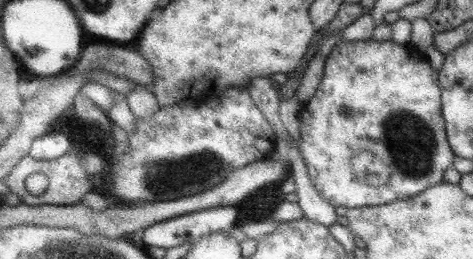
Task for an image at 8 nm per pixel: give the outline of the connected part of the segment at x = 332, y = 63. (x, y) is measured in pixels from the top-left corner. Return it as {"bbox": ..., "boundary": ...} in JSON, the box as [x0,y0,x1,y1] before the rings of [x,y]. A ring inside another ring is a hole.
{"bbox":[298,38,456,209],"boundary":[[[372,38],[358,41],[341,41],[331,49],[325,64],[324,75],[317,92],[308,101],[302,103],[302,108],[300,109],[301,143],[298,147],[307,165],[310,179],[315,183],[317,190],[329,204],[332,204],[334,207],[343,205],[348,209],[361,208],[362,206],[381,206],[393,201],[407,200],[423,192],[426,188],[444,181],[445,171],[453,166],[456,154],[449,144],[446,123],[443,120],[442,92],[438,71],[426,61],[424,54],[417,50],[411,42],[399,44],[393,40],[377,41]],[[361,152],[373,152],[375,154],[373,164],[379,164],[377,160],[381,160],[381,164],[385,168],[385,172],[381,172],[381,182],[361,182],[361,178],[355,174],[355,154],[361,154]]]}

